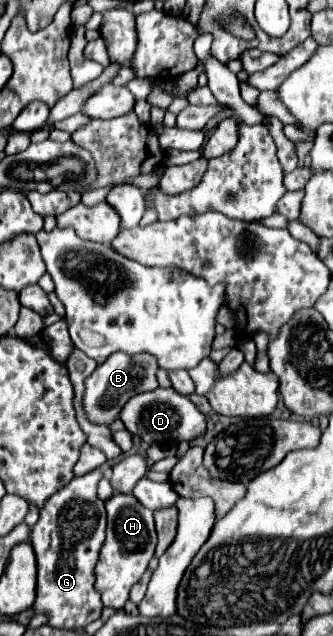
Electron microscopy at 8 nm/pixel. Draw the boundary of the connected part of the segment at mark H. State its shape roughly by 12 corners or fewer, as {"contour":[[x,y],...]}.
{"contour":[[107,502],[95,564],[103,606],[123,608],[155,554],[153,512]]}

